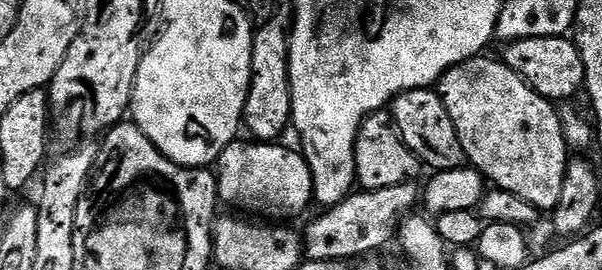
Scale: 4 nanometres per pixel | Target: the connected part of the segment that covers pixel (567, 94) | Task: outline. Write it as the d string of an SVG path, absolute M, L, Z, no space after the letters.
M541 36L540 38L512 40L503 43L501 47L502 53L500 53L500 59L502 63L508 65L512 70L516 70L516 74L520 74L526 79L528 86L532 86L532 90L536 90L536 94L540 94L544 99L551 102L559 102L558 100L570 102L573 101L570 99L578 91L580 93L583 91L586 82L586 67L584 66L584 58L573 39L566 36Z

